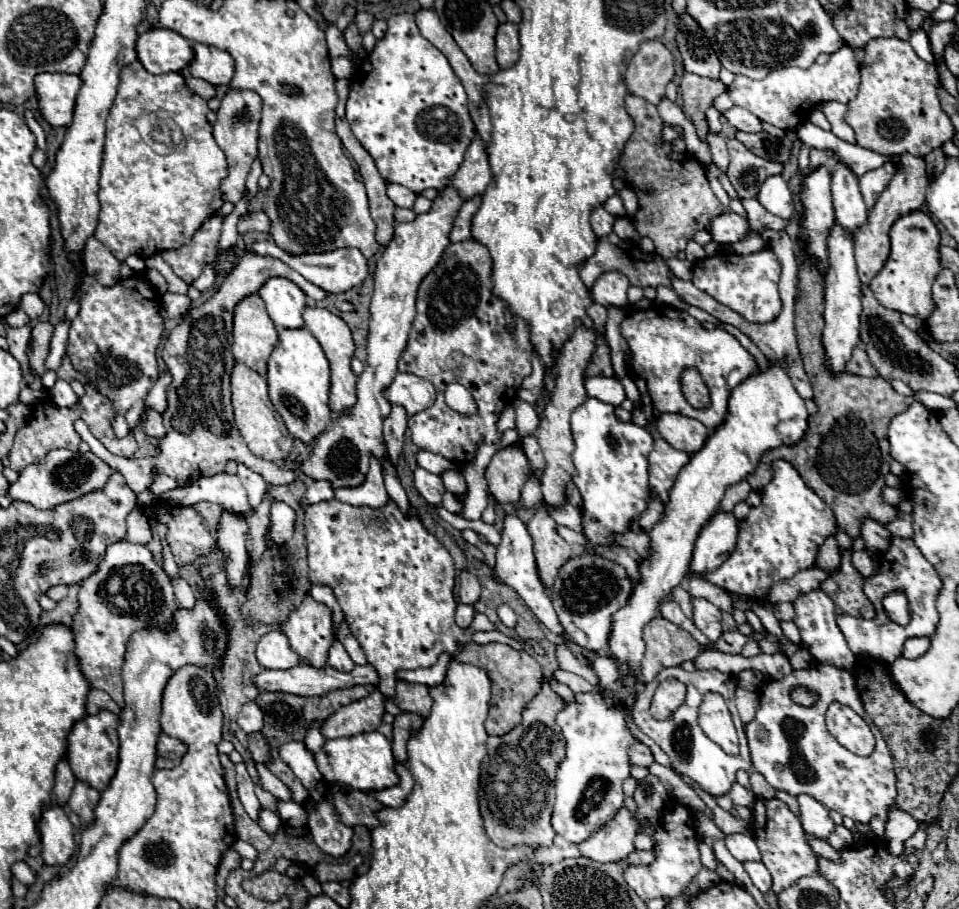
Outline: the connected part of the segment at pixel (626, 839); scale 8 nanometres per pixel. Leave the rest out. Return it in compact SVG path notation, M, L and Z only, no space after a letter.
M622 806L608 824L604 824L588 840L578 844L578 848L582 856L596 862L622 860L630 852L634 852L634 836L638 832L638 824L640 820L626 806Z

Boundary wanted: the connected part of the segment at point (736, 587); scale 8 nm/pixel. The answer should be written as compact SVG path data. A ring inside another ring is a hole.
M784 460L774 462L774 478L762 488L762 504L752 506L746 520L742 520L742 534L738 536L736 550L714 572L696 574L728 594L738 594L752 600L766 600L774 584L792 578L800 570L814 568L818 548L836 532L836 520L830 508L802 482L800 474Z

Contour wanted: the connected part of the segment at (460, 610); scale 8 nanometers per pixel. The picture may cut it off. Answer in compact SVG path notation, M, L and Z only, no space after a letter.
M458 604L458 608L456 608L456 622L458 622L458 626L466 628L466 626L470 624L472 616L474 616L472 606L468 606L468 604Z

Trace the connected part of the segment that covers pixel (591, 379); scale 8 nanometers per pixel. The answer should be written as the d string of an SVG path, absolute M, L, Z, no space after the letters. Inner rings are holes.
M588 376L584 380L586 394L590 398L602 400L612 406L620 406L624 400L624 388L616 378L604 378L604 376Z

